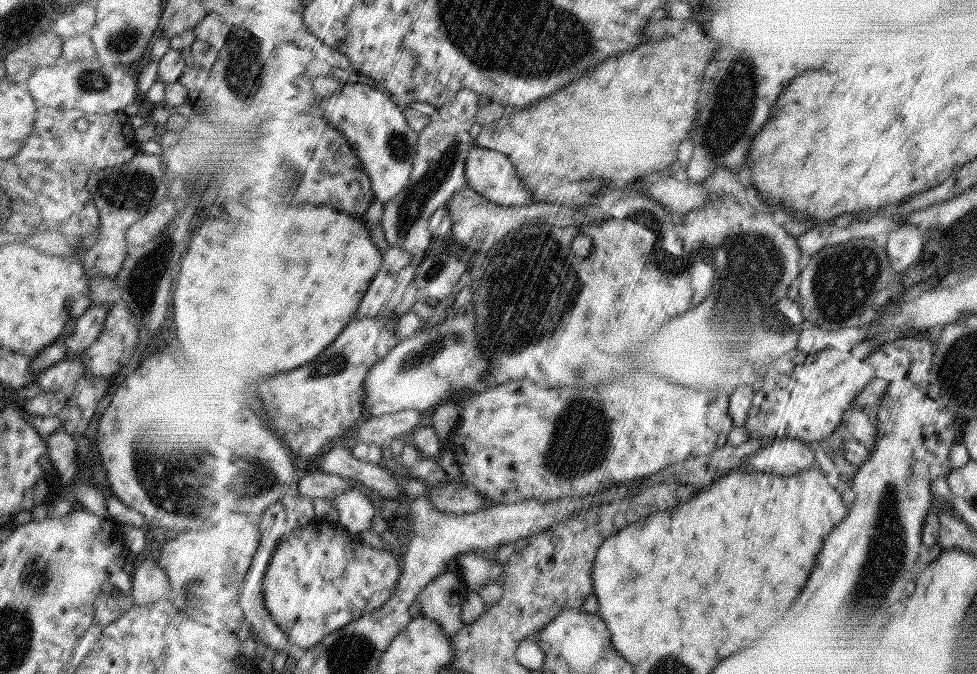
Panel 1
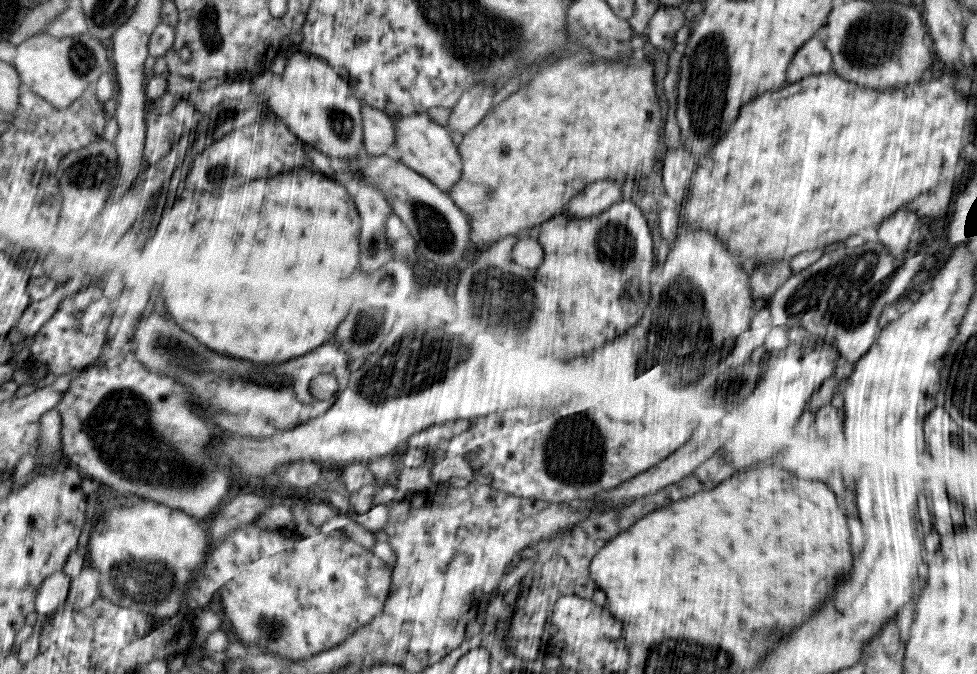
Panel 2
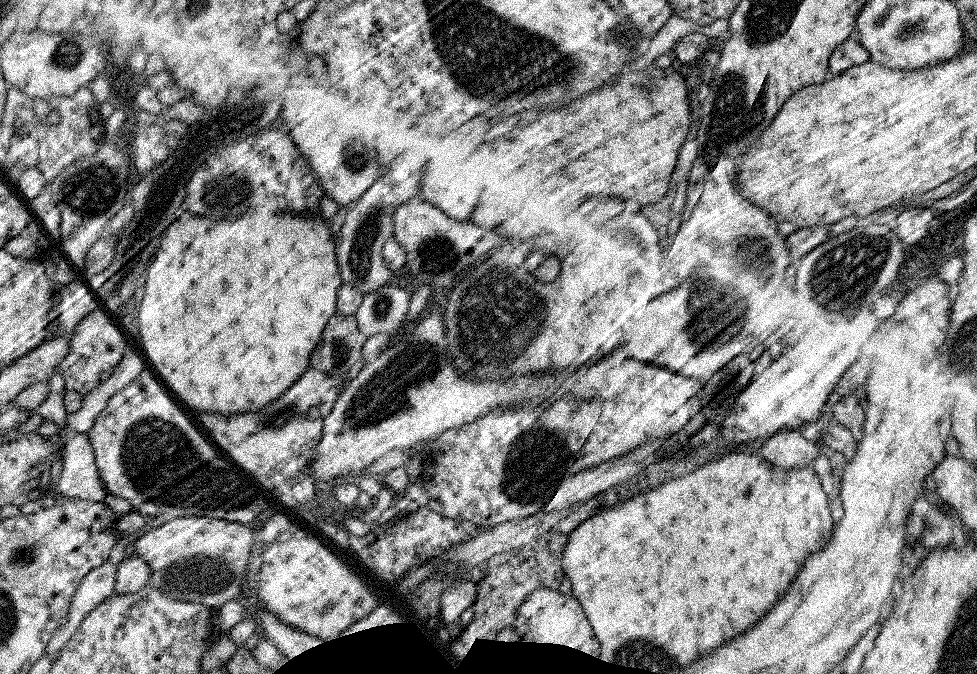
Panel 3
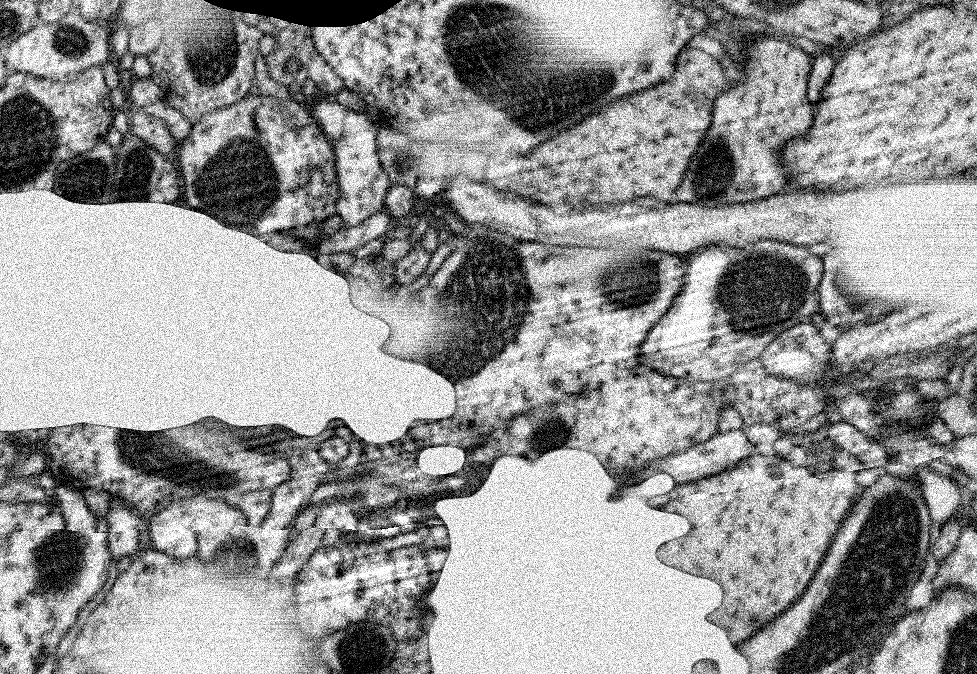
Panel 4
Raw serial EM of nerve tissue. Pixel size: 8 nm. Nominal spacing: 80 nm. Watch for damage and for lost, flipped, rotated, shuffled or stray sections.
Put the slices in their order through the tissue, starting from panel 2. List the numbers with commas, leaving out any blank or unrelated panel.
2, 3, 1, 4

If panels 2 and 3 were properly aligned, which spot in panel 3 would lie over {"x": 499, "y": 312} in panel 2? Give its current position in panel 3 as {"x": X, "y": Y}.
{"x": 504, "y": 325}

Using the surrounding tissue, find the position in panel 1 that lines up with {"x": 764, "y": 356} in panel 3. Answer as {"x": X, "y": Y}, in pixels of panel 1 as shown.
{"x": 772, "y": 377}

